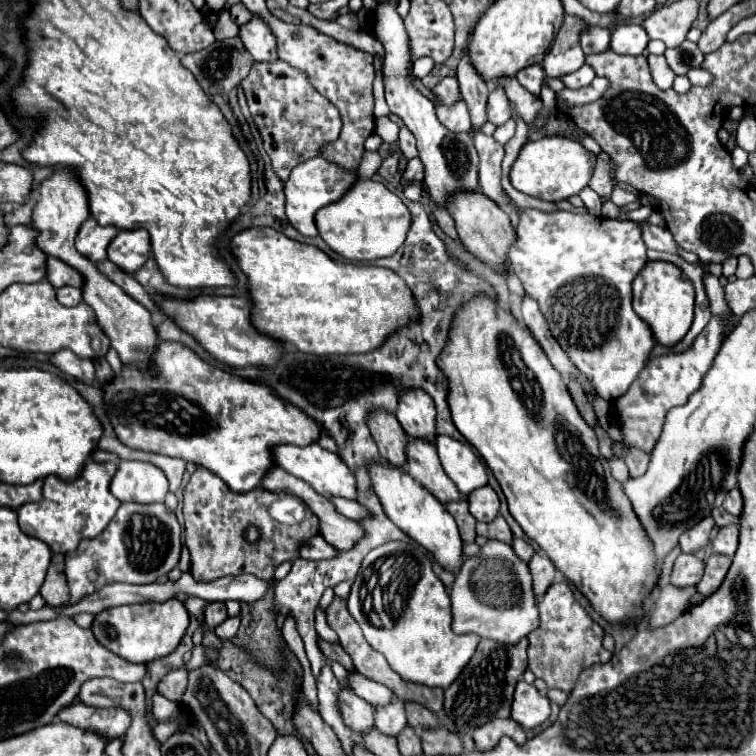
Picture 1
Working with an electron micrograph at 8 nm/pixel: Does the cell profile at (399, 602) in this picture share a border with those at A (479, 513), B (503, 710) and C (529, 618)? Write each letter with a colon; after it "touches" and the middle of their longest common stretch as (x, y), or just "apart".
A: apart
B: touches (465, 666)
C: touches (452, 619)

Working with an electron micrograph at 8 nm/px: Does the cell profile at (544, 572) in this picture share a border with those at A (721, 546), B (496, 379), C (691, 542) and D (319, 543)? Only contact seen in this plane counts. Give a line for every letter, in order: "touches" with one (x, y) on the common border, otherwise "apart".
A: apart
B: touches (551, 561)
C: apart
D: apart

